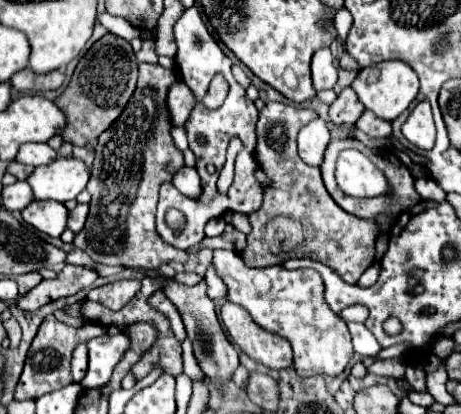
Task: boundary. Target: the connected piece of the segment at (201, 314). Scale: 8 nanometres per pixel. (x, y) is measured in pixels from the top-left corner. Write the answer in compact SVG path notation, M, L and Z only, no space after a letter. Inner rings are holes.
M134 269L138 273L142 273L144 277L156 277L156 281L160 281L160 289L166 293L166 297L174 303L174 307L180 311L182 315L182 321L184 321L184 327L186 327L186 333L192 341L192 347L194 347L194 357L200 365L200 369L204 371L204 375L210 379L210 383L224 391L224 385L232 379L234 371L238 369L240 361L238 361L238 349L226 339L220 323L218 323L218 317L216 317L216 309L212 305L212 301L208 299L206 295L206 283L198 283L194 287L188 287L184 283L178 283L174 279L168 279L164 277L158 269L156 271L142 271L142 269Z

